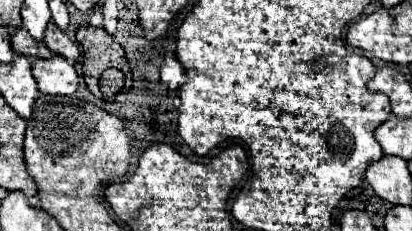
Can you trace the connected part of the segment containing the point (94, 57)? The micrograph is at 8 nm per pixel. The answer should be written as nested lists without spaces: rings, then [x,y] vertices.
[[[85,26],[77,30],[77,42],[83,48],[83,72],[89,78],[101,78],[107,68],[117,68],[125,74],[123,90],[131,88],[131,70],[125,60],[123,48],[115,42],[105,28]]]

